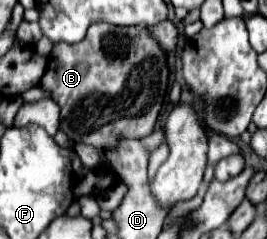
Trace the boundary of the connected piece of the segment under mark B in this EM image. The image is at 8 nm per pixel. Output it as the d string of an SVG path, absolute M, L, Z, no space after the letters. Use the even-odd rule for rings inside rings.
M99 21L99 23L93 23L87 29L87 35L85 35L83 41L79 41L75 45L57 43L53 47L53 51L49 55L47 71L45 71L39 87L45 89L51 95L51 99L61 107L61 131L65 131L73 143L85 143L85 145L97 147L101 151L109 151L109 149L115 149L119 145L119 141L123 141L123 139L143 139L143 137L147 137L147 135L153 133L157 115L159 115L161 105L163 105L163 97L165 97L165 91L167 91L167 59L165 59L163 49L159 47L159 43L155 43L155 39L151 39L147 35L147 29L143 29L143 27L115 27L111 23Z

